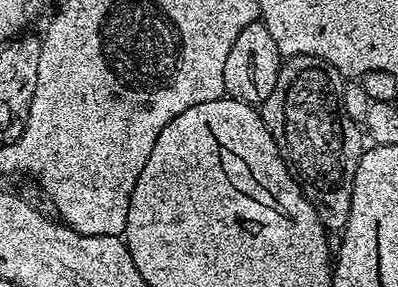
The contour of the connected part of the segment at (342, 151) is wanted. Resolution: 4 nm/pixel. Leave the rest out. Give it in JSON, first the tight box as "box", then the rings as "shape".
{"box":[262,55,364,232],"shape":[[[308,55],[287,57],[278,73],[278,87],[274,90],[274,114],[262,114],[262,123],[276,140],[278,151],[282,153],[290,173],[312,204],[320,224],[330,232],[340,232],[346,227],[352,204],[352,184],[364,149],[364,134],[359,123],[353,122],[342,107],[344,90],[344,77],[332,64]]]}

